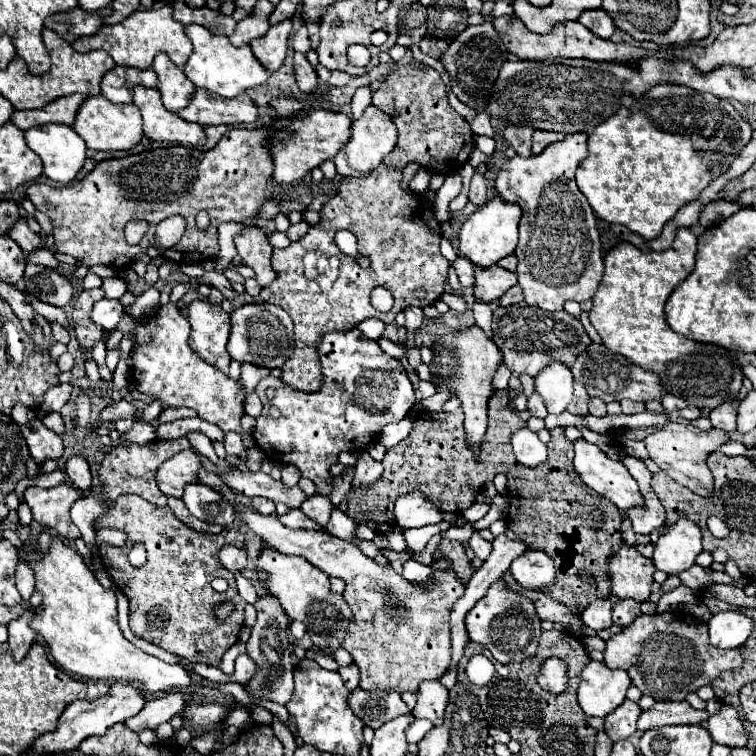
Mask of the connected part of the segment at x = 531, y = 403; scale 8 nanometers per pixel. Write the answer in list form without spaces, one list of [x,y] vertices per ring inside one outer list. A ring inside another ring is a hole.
[[[532,392],[532,394],[528,396],[528,410],[530,410],[530,414],[536,416],[536,418],[546,418],[548,410],[546,410],[546,404],[544,404],[544,400],[542,400],[542,396],[540,396],[538,392]]]

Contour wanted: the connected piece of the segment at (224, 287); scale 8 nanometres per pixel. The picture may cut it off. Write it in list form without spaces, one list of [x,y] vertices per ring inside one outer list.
[[[210,270],[210,272],[204,272],[204,276],[202,276],[202,278],[204,278],[204,282],[206,282],[208,286],[214,286],[214,288],[218,288],[218,290],[224,294],[224,298],[228,298],[228,300],[232,300],[232,298],[234,298],[232,284],[228,282],[228,278],[226,278],[224,274]]]

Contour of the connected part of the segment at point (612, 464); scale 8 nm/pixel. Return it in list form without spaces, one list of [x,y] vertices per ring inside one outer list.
[[[578,438],[574,442],[574,452],[576,452],[576,456],[574,456],[574,468],[576,468],[576,472],[582,478],[582,482],[588,484],[594,492],[598,492],[600,496],[608,498],[620,510],[628,510],[632,506],[642,504],[642,496],[640,496],[638,484],[636,484],[636,480],[630,476],[628,468],[620,460],[612,460],[596,444],[592,444],[592,442],[584,440],[584,438]]]

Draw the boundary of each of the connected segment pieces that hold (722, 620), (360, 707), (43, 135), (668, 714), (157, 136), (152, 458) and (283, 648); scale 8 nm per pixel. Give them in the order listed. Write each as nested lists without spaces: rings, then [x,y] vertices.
[[[738,610],[718,612],[708,620],[710,642],[718,648],[736,648],[746,642],[754,630],[752,618]]]
[[[356,688],[350,694],[350,706],[354,708],[354,714],[374,730],[388,720],[412,714],[398,692],[364,692]]]
[[[44,124],[26,130],[26,144],[42,158],[44,176],[68,184],[86,160],[86,144],[66,124]]]
[[[686,700],[682,702],[656,702],[652,708],[644,710],[638,720],[638,730],[674,726],[674,724],[700,724],[710,714],[706,710],[692,708]]]
[[[134,88],[132,100],[144,118],[144,134],[150,140],[158,142],[184,142],[184,146],[204,146],[206,132],[204,126],[182,120],[178,114],[172,114],[164,108],[162,96],[156,88]]]
[[[178,438],[178,440],[154,440],[148,442],[144,446],[140,444],[130,444],[126,448],[118,446],[106,455],[100,464],[98,470],[99,479],[102,483],[102,490],[104,490],[104,500],[114,502],[120,494],[138,494],[144,496],[148,502],[156,504],[156,506],[166,506],[166,496],[160,492],[160,488],[156,486],[154,474],[158,470],[158,466],[168,460],[170,456],[174,456],[176,452],[190,448],[190,442],[186,438]]]
[[[270,594],[260,598],[256,604],[258,610],[258,620],[252,626],[252,636],[246,642],[246,654],[256,662],[256,674],[244,684],[246,692],[254,700],[272,700],[276,704],[286,704],[294,692],[294,664],[292,664],[292,654],[288,652],[288,616],[282,612],[282,606],[278,600],[274,600]]]

